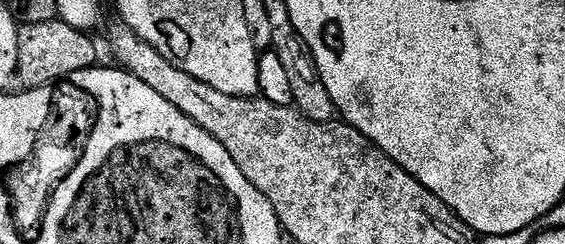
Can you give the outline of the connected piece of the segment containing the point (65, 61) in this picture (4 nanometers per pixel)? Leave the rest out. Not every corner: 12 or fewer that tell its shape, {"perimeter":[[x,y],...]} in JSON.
{"perimeter":[[61,20],[19,26],[17,82],[62,83],[92,69],[90,33]]}

